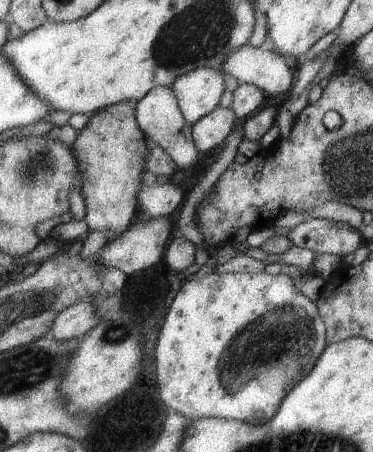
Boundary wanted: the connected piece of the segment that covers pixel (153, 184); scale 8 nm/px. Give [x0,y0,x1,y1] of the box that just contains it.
[138,179,185,218]

